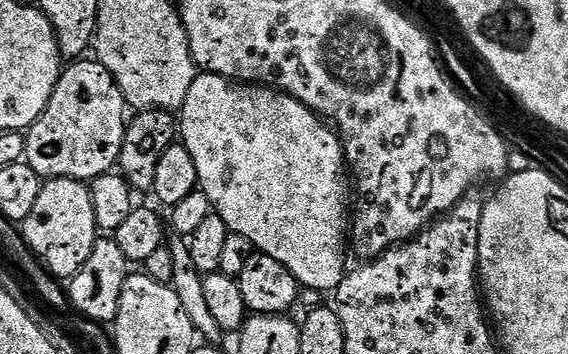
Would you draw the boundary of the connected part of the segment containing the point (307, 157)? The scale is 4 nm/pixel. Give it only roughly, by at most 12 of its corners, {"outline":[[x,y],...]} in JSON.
{"outline":[[200,73],[178,108],[229,232],[335,292],[342,140],[292,95]]}

